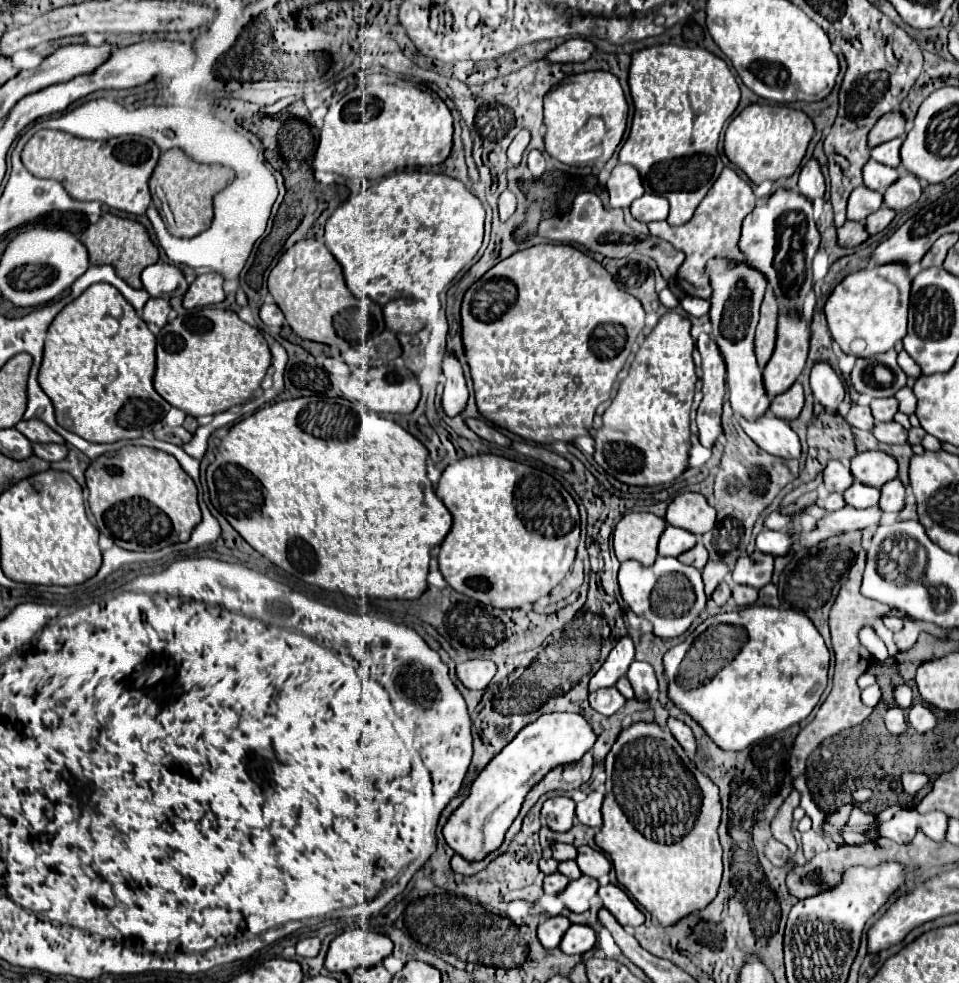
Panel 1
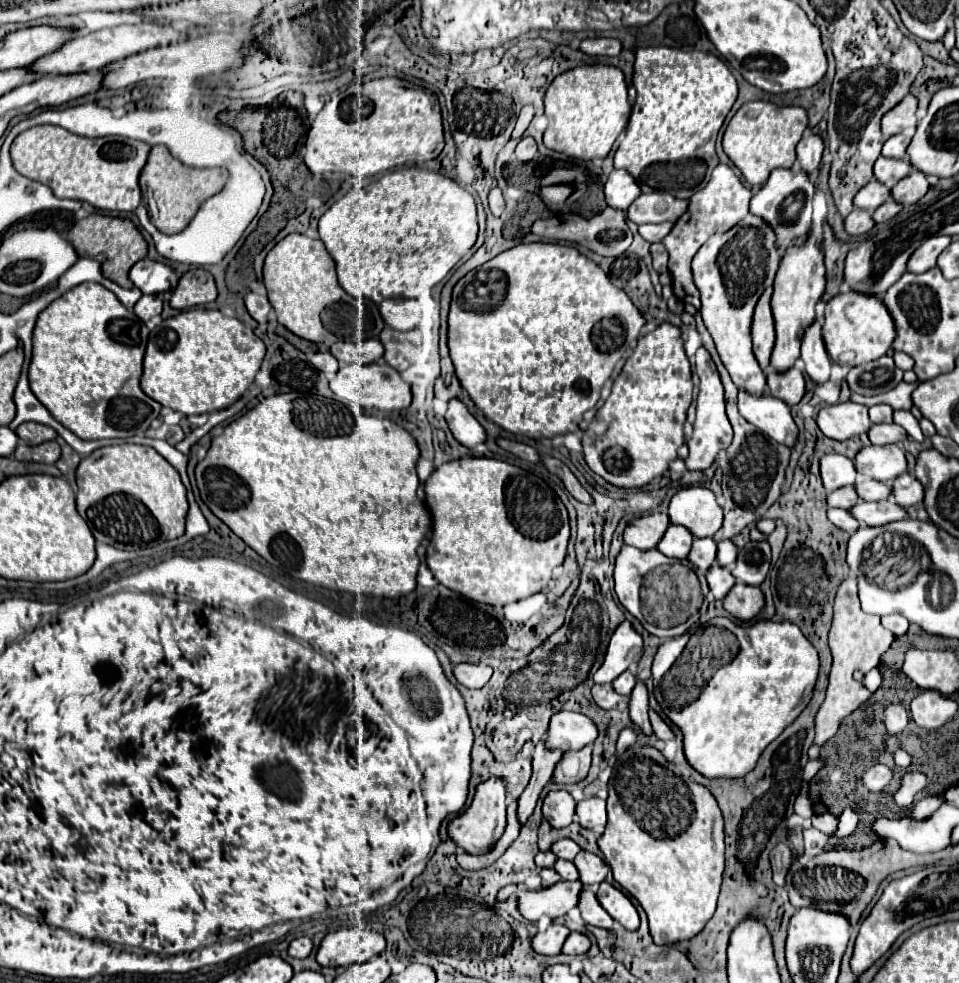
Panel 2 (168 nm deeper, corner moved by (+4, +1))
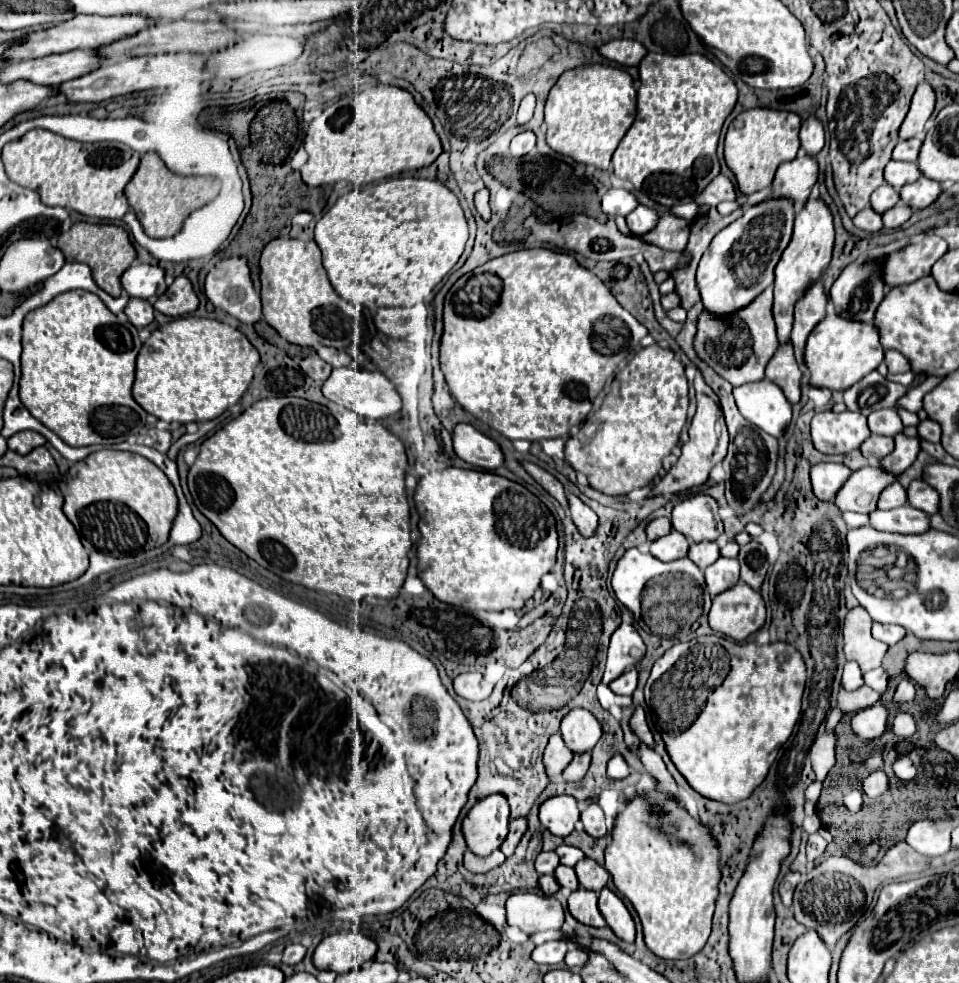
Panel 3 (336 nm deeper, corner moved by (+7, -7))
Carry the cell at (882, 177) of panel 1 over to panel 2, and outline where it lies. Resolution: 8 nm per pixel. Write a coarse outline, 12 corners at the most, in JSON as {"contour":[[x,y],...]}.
{"contour":[[879,156],[875,178],[893,188],[909,172],[911,162]]}

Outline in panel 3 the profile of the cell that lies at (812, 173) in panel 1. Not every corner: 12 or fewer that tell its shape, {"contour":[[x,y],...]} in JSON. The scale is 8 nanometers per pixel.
{"contour":[[810,116],[800,130],[800,150],[818,154],[824,128]]}

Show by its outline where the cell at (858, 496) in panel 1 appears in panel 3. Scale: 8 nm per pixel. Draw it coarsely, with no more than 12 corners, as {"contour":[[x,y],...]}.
{"contour":[[892,482],[878,498],[880,510],[906,504],[906,490]]}

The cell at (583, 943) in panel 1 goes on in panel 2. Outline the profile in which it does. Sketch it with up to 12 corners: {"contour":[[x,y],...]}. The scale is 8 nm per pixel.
{"contour":[[571,932],[563,944],[563,954],[581,956],[591,942],[585,934]]}

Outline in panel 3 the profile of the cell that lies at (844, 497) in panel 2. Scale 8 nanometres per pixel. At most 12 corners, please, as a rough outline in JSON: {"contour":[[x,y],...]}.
{"contour":[[864,466],[838,490],[842,512],[876,510],[878,494],[896,476]]}

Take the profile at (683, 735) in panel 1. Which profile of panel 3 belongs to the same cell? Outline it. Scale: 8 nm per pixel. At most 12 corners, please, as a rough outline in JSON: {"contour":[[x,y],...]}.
{"contour":[[642,708],[632,714],[630,728],[644,744],[654,748],[654,736],[648,728]]}

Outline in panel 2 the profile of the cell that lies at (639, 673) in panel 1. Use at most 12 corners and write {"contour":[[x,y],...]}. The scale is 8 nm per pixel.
{"contour":[[643,682],[635,684],[629,716],[637,730],[651,736],[649,696]]}

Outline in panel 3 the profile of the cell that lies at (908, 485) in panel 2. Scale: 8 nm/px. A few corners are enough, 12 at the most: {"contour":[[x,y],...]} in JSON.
{"contour":[[922,480],[908,486],[910,506],[938,512],[938,492]]}

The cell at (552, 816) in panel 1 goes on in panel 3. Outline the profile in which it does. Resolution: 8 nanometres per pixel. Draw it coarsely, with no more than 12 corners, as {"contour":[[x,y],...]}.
{"contour":[[572,796],[540,806],[540,822],[556,836],[570,834],[580,810]]}

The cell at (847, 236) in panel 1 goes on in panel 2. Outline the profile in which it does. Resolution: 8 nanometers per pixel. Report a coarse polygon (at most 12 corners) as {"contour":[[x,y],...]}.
{"contour":[[855,208],[845,218],[851,236],[867,234],[875,226],[871,212]]}

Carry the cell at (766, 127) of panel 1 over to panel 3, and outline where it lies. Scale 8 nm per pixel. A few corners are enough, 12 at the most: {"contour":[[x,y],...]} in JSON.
{"contour":[[744,110],[724,158],[742,194],[768,188],[796,158],[800,116]]}

